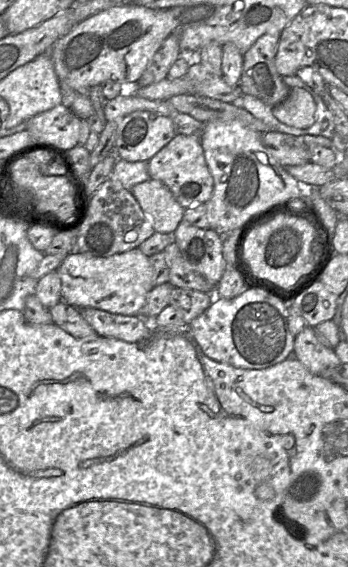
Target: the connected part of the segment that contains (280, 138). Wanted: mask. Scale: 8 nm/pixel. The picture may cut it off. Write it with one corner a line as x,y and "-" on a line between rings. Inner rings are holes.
269,131
263,134
262,142
268,153
283,167
302,165
310,161
310,154
303,142
303,136

